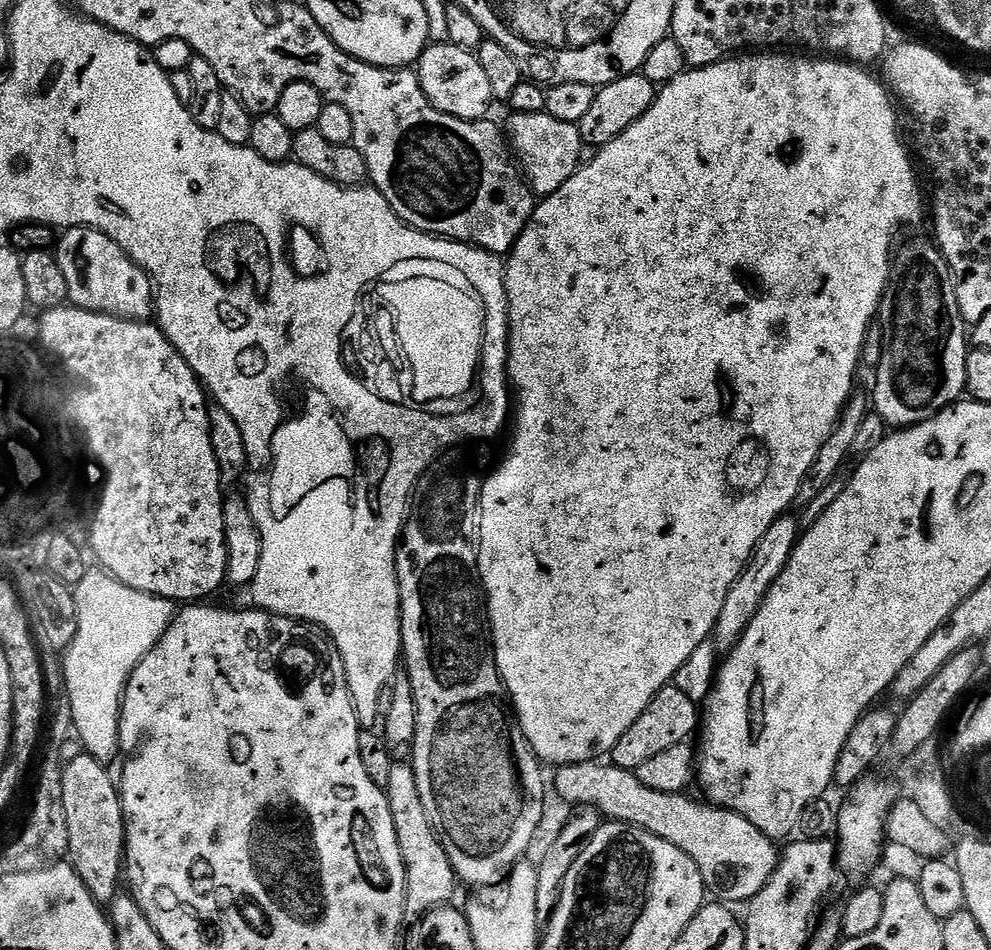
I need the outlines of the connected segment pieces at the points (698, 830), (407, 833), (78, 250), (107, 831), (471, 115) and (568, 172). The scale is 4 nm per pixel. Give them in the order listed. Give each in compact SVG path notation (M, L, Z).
M589 762L586 764L565 764L555 769L556 779L554 785L558 794L571 806L587 806L595 808L601 817L612 822L633 824L635 828L646 830L674 846L678 846L698 866L702 874L702 882L709 897L723 902L728 906L743 905L753 900L770 882L770 874L774 874L776 864L780 861L778 848L772 845L773 837L763 832L754 822L742 818L737 812L731 812L728 808L718 808L711 802L699 804L691 800L688 794L679 792L663 792L662 790L650 790L650 786L642 786L642 782L636 777L635 771L617 768L611 762Z
M393 763L386 791L390 814L394 818L394 834L398 834L398 850L402 850L404 863L404 914L408 918L419 918L432 908L447 905L451 901L448 899L458 889L456 871L454 866L450 866L446 850L442 850L434 830L424 817L411 763Z
M66 228L54 245L56 266L66 278L67 303L74 308L101 312L118 320L147 321L154 308L148 275L97 228Z
M79 754L64 764L62 800L69 827L67 859L82 878L95 900L111 901L117 895L116 879L121 879L124 862L124 811L117 781L107 767L87 754Z
M447 42L442 44L429 43L419 58L418 75L420 85L428 101L438 110L442 110L454 118L459 120L483 120L489 115L488 107L493 107L494 101L490 90L490 81L486 78L486 73L483 72L475 51L459 48Z
M535 112L532 116L512 114L509 117L506 136L528 187L540 198L554 194L581 167L579 152L582 141L579 127L558 122L544 112Z

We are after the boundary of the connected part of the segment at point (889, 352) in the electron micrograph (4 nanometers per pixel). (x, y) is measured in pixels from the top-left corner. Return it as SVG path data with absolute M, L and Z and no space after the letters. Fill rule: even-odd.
M912 240L894 256L895 279L889 283L880 300L879 319L882 321L885 345L880 364L874 369L876 385L870 391L870 404L875 415L884 420L889 429L899 430L921 424L938 414L949 404L957 403L965 395L966 358L970 340L964 319L958 312L956 286L946 258L935 243Z

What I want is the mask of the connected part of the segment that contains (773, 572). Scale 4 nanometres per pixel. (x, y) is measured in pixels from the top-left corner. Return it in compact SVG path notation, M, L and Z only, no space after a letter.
M792 514L780 516L770 526L770 530L766 530L766 534L762 534L758 546L752 551L752 559L744 568L744 573L736 579L734 586L730 586L730 590L726 594L726 602L722 602L722 614L718 614L714 633L717 653L731 652L733 646L740 641L742 634L750 626L754 614L762 606L770 586L774 586L778 574L782 574L782 570L786 570L786 562L790 562L790 554L801 535L800 521L795 515L792 517Z

